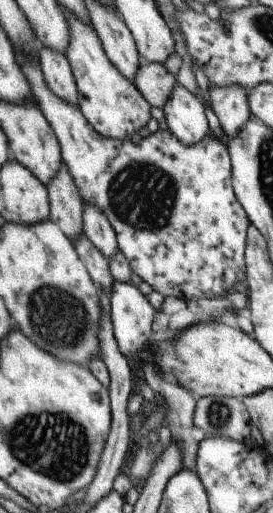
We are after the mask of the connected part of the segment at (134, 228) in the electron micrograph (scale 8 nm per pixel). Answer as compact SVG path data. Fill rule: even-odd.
M16 51L16 57L18 57L18 63L31 85L35 99L39 102L40 109L43 111L46 119L51 123L52 131L59 142L60 149L62 149L62 161L66 164L73 182L76 183L82 202L96 204L103 211L103 214L107 217L107 220L115 231L117 249L124 254L132 272L138 275L152 291L159 293L162 299L166 296L174 296L183 299L185 302L196 301L196 299L223 298L228 293L234 292L234 283L240 281L245 284L246 272L243 253L245 250L247 229L250 223L245 211L233 194L230 177L231 165L226 146L222 139L219 140L212 133L208 133L208 136L204 136L196 143L188 145L176 139L176 136L173 136L169 130L160 128L155 132L150 132L146 137L141 137L138 143L132 142L129 139L121 140L103 136L84 119L78 107L60 99L52 91L52 88L45 81L40 60L34 54Z

